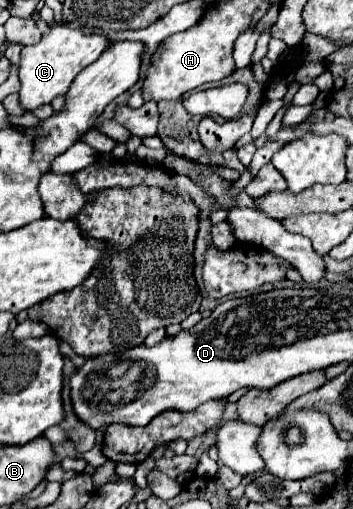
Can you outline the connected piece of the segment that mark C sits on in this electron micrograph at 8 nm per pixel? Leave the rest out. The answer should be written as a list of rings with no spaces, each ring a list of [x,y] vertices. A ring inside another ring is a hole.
[[[56,26],[50,28],[46,36],[34,46],[24,46],[20,54],[20,104],[24,110],[34,110],[42,104],[50,104],[56,96],[64,96],[72,84],[72,80],[110,44],[110,38],[106,34],[86,34],[78,28],[68,26]]]

